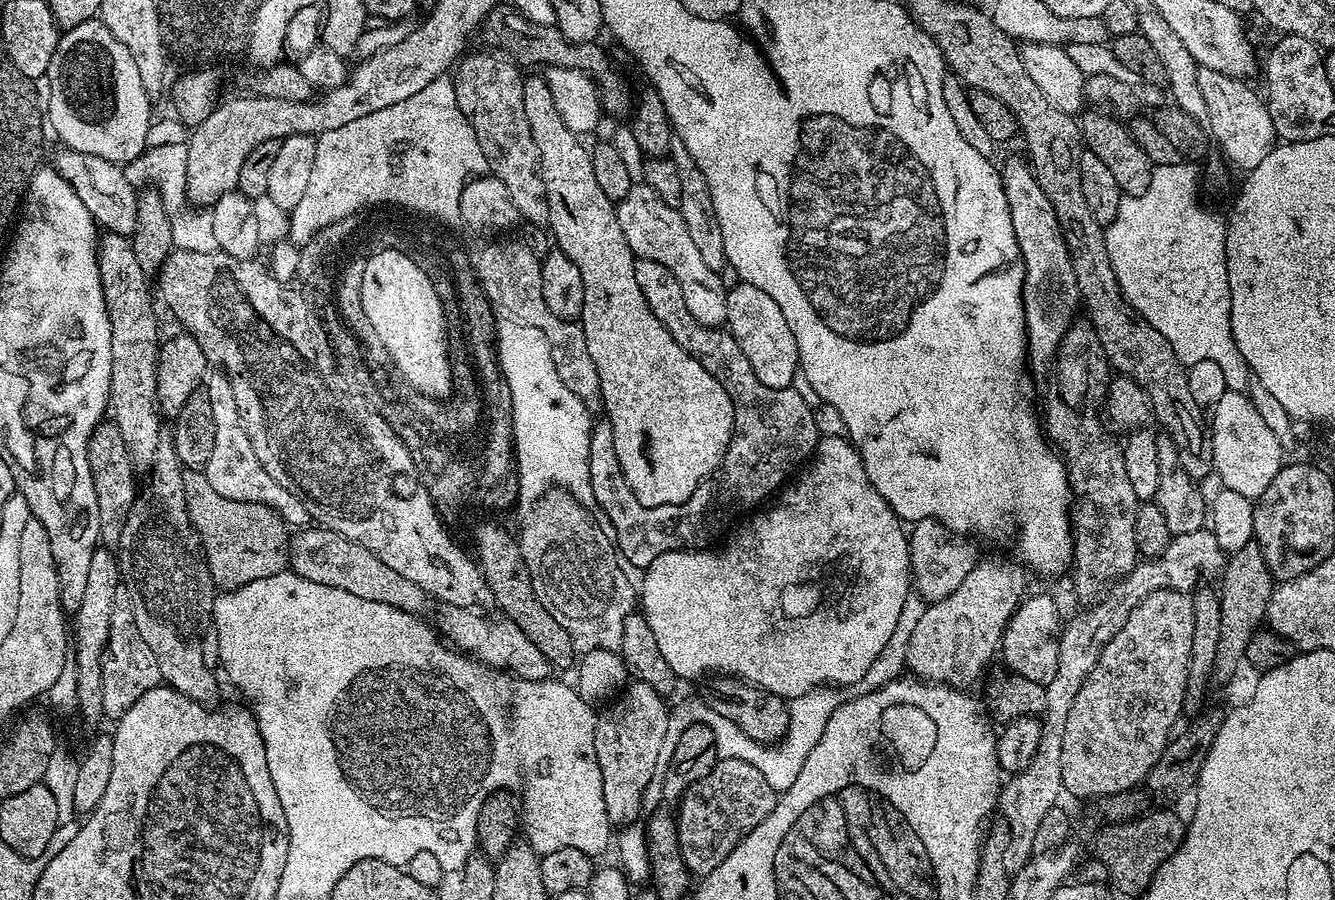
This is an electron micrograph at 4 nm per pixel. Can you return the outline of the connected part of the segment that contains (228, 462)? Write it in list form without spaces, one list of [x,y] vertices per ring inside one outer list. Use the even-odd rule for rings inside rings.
[[[216,370],[207,377],[206,391],[210,394],[210,410],[214,414],[214,454],[210,454],[210,462],[205,464],[202,471],[222,494],[222,498],[234,498],[238,502],[258,502],[262,506],[270,506],[276,511],[284,523],[296,530],[303,530],[313,523],[313,518],[302,506],[302,502],[290,490],[278,486],[270,474],[258,462],[257,447],[250,442],[248,431],[244,423],[240,421],[238,406],[234,402],[234,390],[227,375],[223,371]]]

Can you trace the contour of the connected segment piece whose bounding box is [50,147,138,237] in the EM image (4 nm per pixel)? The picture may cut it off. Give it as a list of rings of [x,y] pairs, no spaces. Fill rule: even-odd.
[[[61,147],[59,151],[53,154],[51,167],[76,191],[76,196],[82,198],[82,206],[90,210],[97,225],[114,234],[131,237],[138,222],[138,192],[126,182],[121,165],[106,162],[106,158],[98,158],[94,154],[75,152],[73,148]]]

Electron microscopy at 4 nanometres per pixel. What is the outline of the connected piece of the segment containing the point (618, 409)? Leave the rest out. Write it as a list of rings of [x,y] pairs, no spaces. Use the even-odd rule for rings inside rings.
[[[529,75],[522,86],[522,106],[526,106],[526,122],[530,122],[530,134],[534,134],[534,146],[538,146],[540,155],[540,169],[542,170],[542,182],[546,186],[546,198],[548,199],[548,222],[547,227],[552,228],[552,236],[556,239],[555,247],[559,251],[565,252],[578,266],[578,271],[582,274],[582,286],[584,287],[584,301],[582,302],[582,314],[578,321],[586,334],[586,347],[590,349],[590,358],[594,358],[594,366],[598,370],[598,382],[600,383],[600,398],[603,411],[606,413],[606,419],[610,422],[612,433],[614,434],[614,450],[618,454],[618,462],[622,466],[622,474],[634,490],[634,498],[642,502],[644,508],[657,508],[658,506],[670,506],[671,504],[681,504],[698,490],[702,481],[712,475],[713,470],[722,462],[726,450],[730,446],[732,437],[732,423],[734,422],[734,406],[730,394],[718,382],[715,371],[704,369],[705,365],[699,360],[695,360],[689,352],[682,350],[674,338],[670,338],[670,330],[658,322],[654,310],[646,302],[642,294],[642,289],[638,286],[638,278],[634,278],[634,266],[637,257],[632,255],[630,246],[626,242],[626,234],[622,234],[622,226],[618,226],[618,214],[616,213],[616,204],[598,186],[598,181],[594,179],[594,166],[592,165],[591,151],[586,147],[581,137],[566,122],[562,122],[562,114],[558,114],[558,106],[554,106],[554,97],[550,94],[550,86],[545,82],[543,75]]]

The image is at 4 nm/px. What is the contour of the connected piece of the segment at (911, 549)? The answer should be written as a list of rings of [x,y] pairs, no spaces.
[[[933,516],[916,520],[913,525],[908,537],[908,553],[912,559],[911,583],[926,602],[946,598],[954,590],[958,590],[962,578],[966,578],[970,570],[974,570],[978,559],[977,541],[963,534],[952,532]]]

